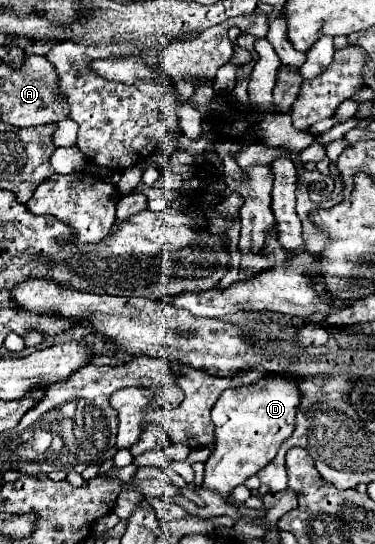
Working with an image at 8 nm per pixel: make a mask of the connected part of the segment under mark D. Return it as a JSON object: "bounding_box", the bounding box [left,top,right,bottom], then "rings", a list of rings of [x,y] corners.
{"bounding_box":[204,368,302,500],"rings":[[[284,368],[282,372],[260,378],[254,384],[222,392],[212,408],[216,442],[210,458],[206,460],[204,488],[218,492],[226,500],[236,486],[244,484],[246,478],[258,474],[258,470],[274,460],[282,442],[286,442],[286,438],[294,432],[296,410],[302,398],[298,382],[300,378],[290,368]]]}

